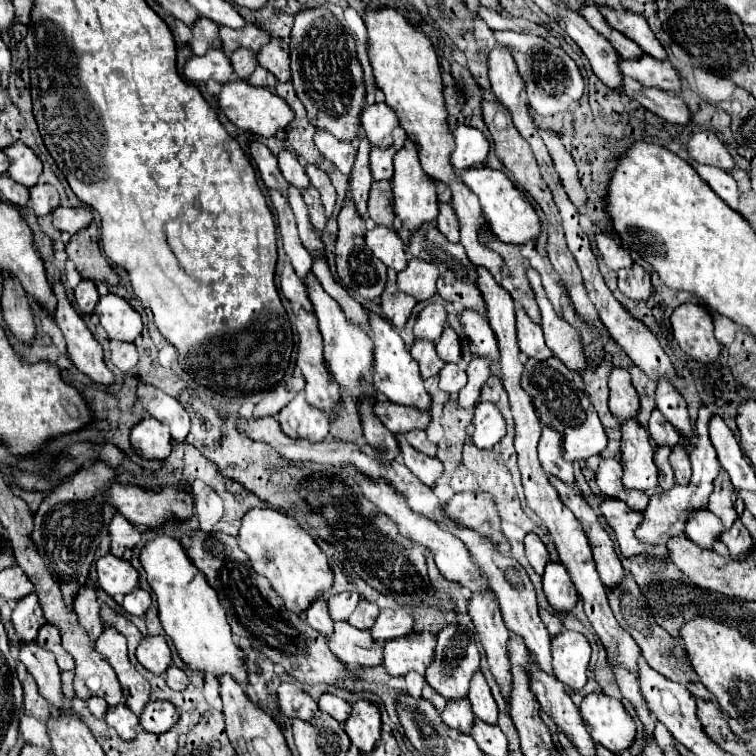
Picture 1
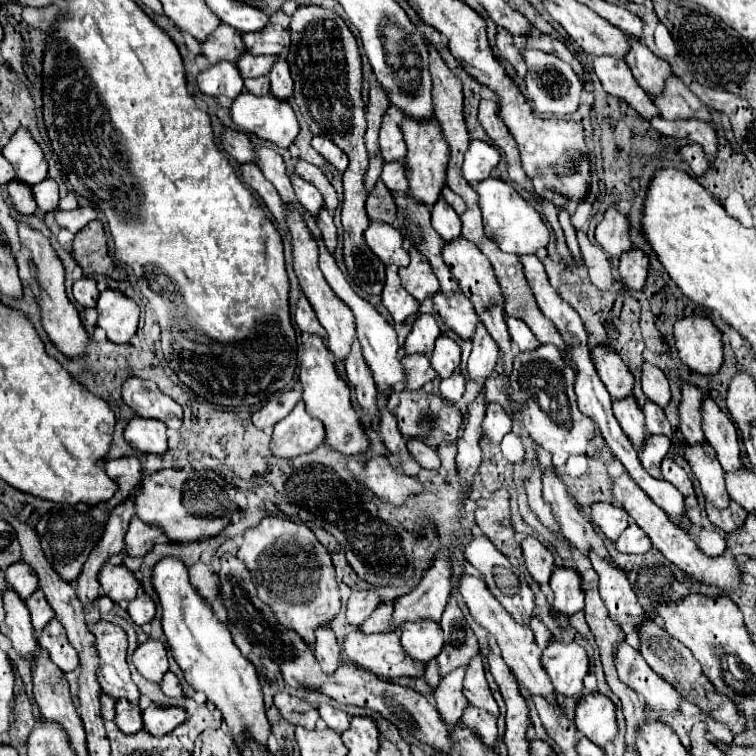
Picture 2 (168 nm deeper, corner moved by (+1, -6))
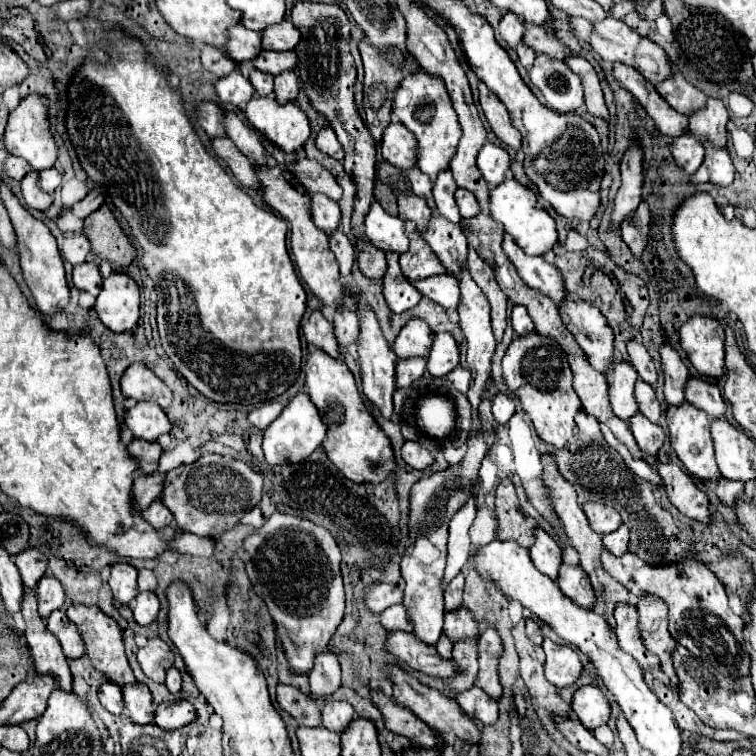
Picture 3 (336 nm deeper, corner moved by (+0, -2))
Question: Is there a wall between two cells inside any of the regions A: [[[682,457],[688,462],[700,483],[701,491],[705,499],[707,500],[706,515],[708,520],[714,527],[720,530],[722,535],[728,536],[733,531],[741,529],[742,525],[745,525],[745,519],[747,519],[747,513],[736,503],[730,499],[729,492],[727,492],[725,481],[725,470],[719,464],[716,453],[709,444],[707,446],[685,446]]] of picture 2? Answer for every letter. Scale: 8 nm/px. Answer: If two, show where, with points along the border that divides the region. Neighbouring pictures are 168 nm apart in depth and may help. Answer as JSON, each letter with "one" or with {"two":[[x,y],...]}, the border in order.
{"A":{"two":[[731,500],[723,509],[715,508],[710,503],[707,504]]}}

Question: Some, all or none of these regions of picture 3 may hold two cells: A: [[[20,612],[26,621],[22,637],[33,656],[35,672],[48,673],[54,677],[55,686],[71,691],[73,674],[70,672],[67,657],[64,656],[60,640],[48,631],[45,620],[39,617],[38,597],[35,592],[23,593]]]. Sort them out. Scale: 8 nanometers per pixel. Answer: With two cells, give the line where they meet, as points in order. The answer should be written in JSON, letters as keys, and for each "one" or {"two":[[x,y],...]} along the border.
{"A":"one"}

